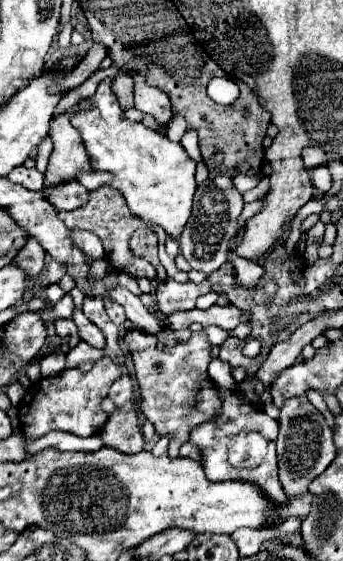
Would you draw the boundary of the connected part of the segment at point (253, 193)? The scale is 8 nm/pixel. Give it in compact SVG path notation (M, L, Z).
M265 176L253 190L249 190L249 192L245 192L243 194L243 200L245 202L255 202L255 200L261 200L261 198L265 198L265 194L269 192L269 178Z

